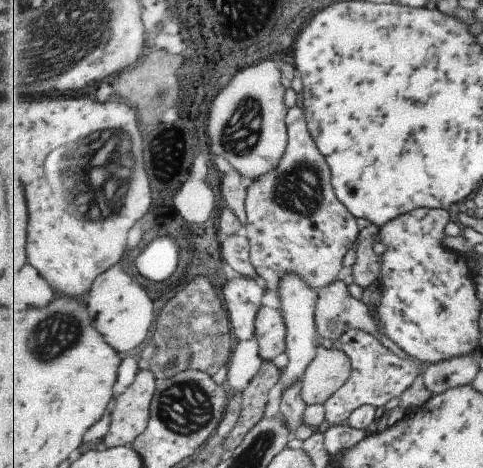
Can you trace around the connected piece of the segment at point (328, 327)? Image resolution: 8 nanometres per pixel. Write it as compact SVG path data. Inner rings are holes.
M342 279L335 280L318 291L315 313L318 332L326 343L336 342L347 330L363 330L381 341L381 333L373 314L363 301L350 292L349 286L345 285Z

